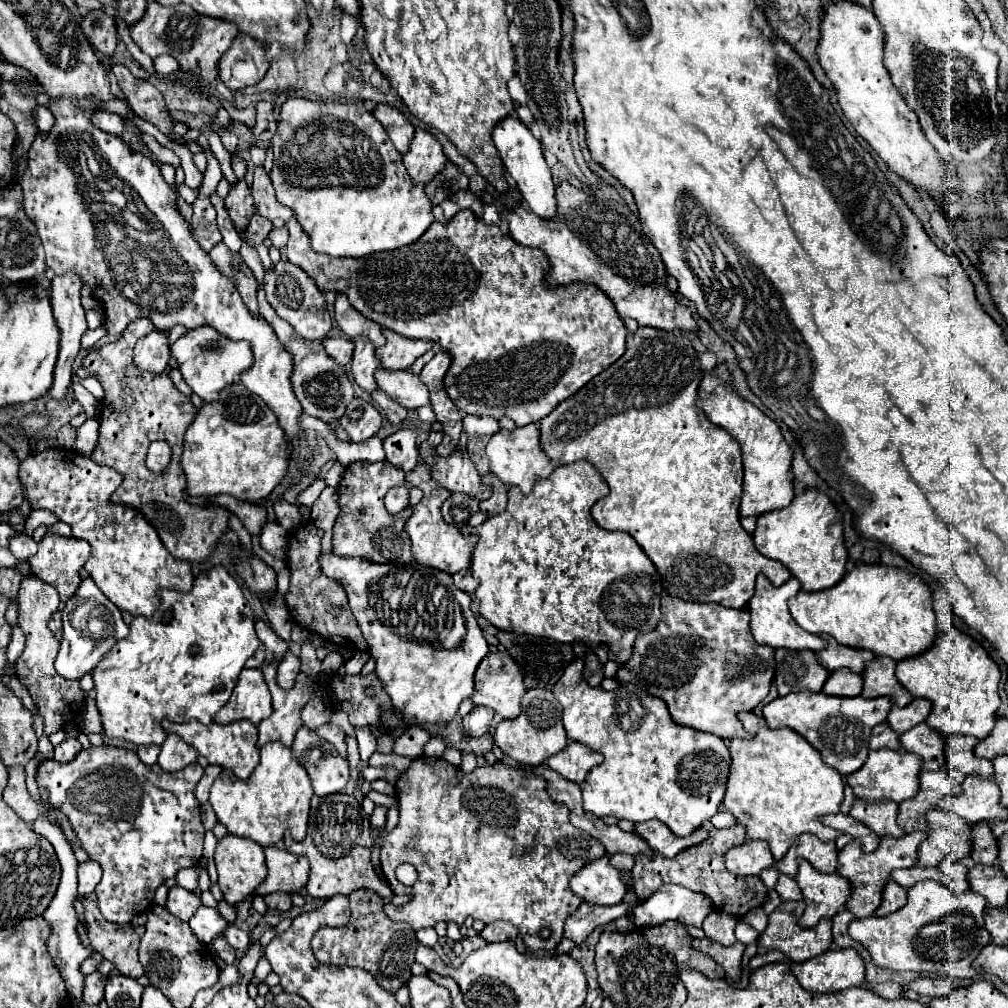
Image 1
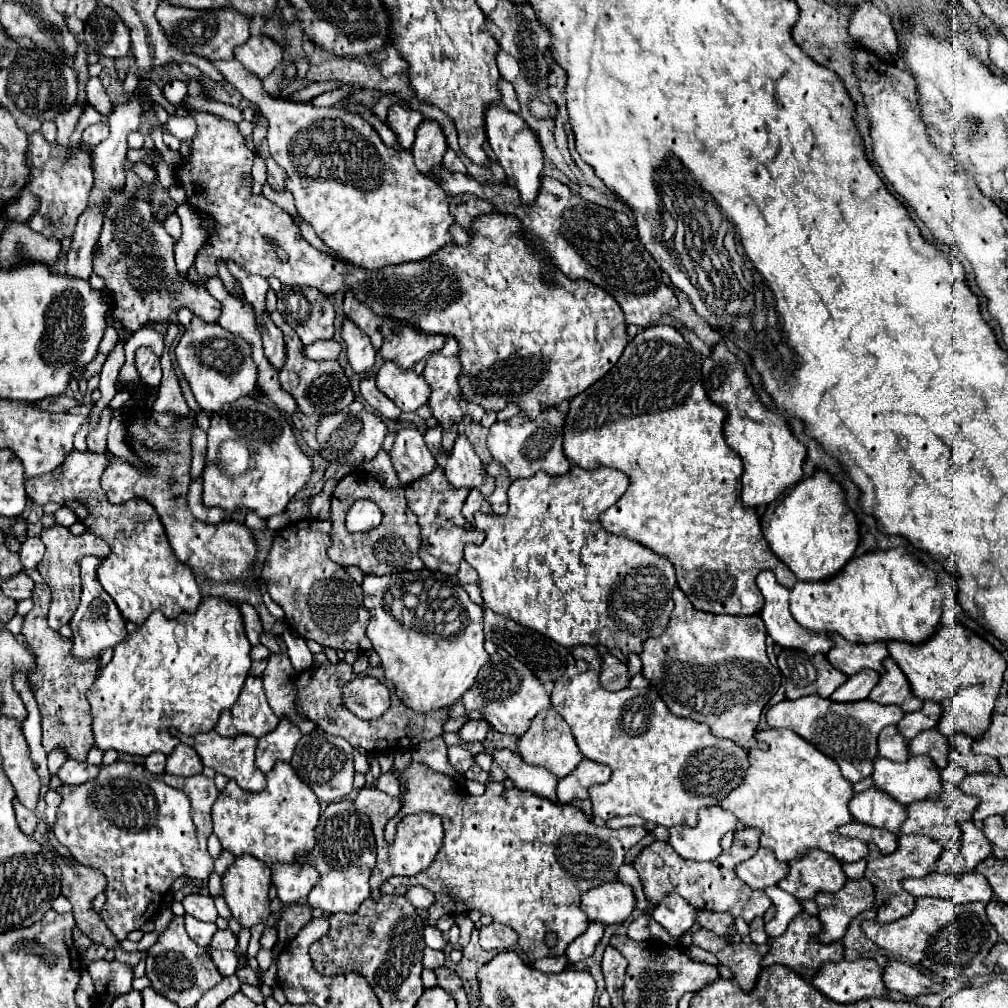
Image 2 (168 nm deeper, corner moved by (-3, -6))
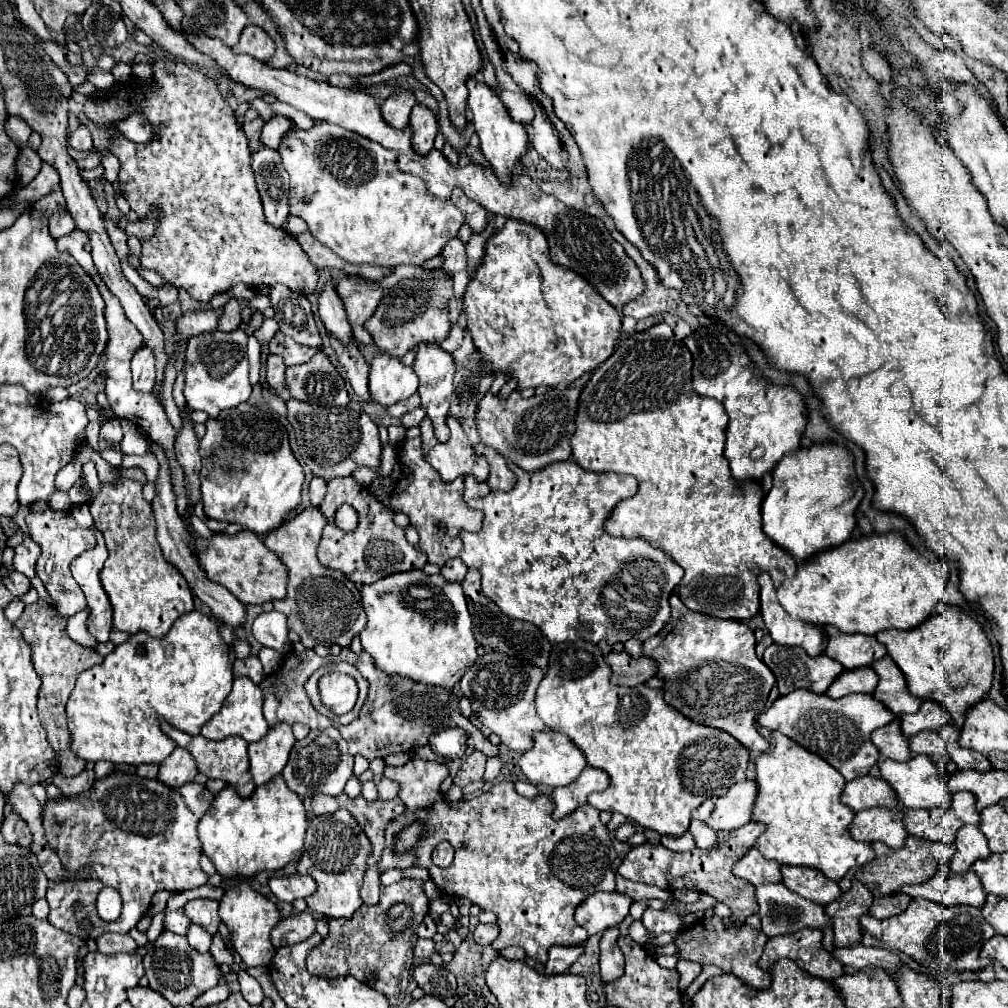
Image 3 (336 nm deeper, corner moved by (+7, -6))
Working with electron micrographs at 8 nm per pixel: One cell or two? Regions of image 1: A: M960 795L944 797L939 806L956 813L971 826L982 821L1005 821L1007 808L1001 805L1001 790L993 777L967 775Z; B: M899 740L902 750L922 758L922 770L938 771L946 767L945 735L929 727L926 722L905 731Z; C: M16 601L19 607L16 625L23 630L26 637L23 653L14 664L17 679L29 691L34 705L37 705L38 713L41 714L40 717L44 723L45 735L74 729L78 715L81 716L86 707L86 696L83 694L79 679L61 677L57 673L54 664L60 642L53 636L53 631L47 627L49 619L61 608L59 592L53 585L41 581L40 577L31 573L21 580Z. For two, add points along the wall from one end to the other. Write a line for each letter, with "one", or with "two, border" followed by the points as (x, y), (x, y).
A: one
B: one
C: one

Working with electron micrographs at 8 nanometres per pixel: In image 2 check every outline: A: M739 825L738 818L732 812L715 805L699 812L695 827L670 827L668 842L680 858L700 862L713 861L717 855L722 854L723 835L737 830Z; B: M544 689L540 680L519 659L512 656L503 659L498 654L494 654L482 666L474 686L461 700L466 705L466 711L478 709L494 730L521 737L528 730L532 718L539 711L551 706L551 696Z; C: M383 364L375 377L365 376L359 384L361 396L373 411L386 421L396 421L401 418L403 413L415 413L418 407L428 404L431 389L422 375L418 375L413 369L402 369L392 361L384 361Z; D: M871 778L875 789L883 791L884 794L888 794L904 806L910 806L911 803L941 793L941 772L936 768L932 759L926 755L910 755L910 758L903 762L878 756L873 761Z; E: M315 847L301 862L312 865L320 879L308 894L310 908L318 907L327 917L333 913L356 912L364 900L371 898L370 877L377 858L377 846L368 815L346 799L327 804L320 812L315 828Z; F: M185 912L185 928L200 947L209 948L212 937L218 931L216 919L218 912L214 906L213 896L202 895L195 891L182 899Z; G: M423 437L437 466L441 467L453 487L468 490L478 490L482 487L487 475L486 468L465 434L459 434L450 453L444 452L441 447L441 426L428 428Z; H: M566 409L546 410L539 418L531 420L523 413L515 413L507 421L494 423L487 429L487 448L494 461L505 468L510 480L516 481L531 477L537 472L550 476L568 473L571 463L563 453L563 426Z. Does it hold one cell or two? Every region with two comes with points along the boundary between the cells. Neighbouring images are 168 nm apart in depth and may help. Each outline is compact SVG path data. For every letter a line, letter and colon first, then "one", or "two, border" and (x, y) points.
A: one
B: one
C: two, border (375, 377), (376, 386), (403, 412)
D: one
E: one
F: two, border (185, 915), (190, 914), (199, 920), (214, 922)
G: one
H: one

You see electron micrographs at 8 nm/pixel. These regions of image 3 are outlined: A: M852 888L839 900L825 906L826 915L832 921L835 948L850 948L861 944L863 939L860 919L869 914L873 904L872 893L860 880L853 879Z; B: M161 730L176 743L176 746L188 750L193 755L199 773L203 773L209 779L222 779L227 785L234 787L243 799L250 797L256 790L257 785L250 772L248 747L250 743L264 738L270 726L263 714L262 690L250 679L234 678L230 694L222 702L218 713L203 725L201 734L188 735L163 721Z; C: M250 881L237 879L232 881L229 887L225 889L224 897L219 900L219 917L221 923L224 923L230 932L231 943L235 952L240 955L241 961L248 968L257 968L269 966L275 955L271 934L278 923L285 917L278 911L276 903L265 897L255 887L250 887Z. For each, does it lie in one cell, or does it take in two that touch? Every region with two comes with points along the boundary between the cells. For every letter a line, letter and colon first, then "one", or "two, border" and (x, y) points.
A: one
B: two, border (201, 733), (203, 736), (213, 740), (221, 740), (226, 736), (237, 735), (249, 743)
C: one

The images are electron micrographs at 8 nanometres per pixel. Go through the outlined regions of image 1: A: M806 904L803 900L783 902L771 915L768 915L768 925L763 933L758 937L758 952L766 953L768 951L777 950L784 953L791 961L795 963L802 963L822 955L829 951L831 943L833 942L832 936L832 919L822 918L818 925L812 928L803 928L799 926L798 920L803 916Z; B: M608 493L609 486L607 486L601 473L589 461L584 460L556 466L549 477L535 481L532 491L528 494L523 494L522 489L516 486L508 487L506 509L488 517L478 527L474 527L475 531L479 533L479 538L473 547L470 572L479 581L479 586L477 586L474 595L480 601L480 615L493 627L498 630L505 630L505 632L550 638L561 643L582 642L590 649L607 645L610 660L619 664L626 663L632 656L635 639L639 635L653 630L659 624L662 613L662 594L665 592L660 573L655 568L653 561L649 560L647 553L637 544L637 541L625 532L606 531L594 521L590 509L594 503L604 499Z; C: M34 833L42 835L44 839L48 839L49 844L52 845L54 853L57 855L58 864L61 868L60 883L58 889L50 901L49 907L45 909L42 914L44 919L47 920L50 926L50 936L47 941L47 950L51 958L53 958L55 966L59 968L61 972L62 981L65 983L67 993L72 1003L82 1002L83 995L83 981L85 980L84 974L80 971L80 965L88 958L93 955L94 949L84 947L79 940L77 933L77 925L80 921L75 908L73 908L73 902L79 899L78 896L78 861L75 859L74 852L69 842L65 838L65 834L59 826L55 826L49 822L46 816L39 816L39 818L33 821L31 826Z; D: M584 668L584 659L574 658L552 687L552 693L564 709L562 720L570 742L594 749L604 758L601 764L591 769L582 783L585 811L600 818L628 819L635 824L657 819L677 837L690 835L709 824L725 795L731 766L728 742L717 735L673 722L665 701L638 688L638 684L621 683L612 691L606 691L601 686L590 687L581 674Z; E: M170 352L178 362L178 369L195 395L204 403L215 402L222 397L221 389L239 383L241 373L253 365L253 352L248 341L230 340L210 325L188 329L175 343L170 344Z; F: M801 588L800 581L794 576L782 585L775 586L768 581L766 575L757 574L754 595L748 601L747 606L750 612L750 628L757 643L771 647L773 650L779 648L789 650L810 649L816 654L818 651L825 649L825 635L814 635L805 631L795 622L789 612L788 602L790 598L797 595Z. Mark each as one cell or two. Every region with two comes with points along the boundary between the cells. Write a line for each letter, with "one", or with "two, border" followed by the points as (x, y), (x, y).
A: one
B: one
C: one
D: one
E: one
F: one

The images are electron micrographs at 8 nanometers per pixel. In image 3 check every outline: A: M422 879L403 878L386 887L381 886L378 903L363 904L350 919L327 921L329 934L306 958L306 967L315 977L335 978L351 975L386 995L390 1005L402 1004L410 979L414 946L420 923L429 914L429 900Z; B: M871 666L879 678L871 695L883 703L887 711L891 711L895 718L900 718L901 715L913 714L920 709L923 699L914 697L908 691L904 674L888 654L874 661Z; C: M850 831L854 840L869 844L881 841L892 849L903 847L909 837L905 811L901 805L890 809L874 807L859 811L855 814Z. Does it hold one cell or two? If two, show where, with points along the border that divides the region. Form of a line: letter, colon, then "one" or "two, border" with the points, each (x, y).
A: one
B: one
C: one

